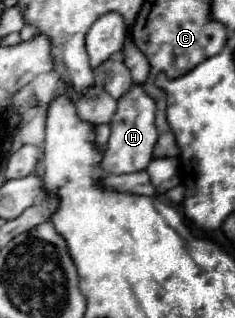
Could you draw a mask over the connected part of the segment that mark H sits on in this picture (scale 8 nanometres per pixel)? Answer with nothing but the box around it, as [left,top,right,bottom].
[100,84,158,174]

